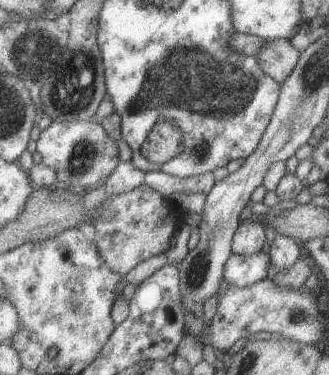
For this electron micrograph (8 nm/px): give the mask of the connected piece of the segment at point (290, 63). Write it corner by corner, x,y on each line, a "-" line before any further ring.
267,39
263,49
255,55
267,75
283,83
295,71
302,52
289,39

